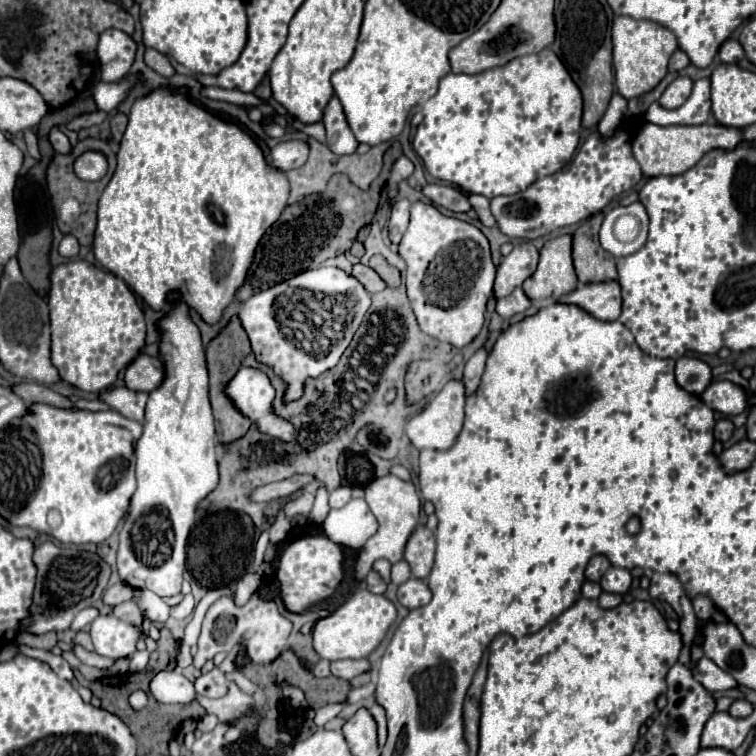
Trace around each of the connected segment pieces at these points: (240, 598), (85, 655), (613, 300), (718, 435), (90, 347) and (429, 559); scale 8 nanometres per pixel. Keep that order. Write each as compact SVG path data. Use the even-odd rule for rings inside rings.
M247 573L247 575L237 583L237 591L235 591L235 599L237 599L237 603L243 605L243 603L251 597L251 593L257 591L259 583L261 583L261 577L259 577L257 573ZM253 577L255 577L255 583L253 583Z
M75 645L75 647L73 647L73 653L75 653L75 655L81 659L81 663L85 663L85 665L91 665L91 667L99 667L99 669L103 669L103 667L109 667L109 665L113 665L113 661L111 661L109 657L103 657L103 655L91 653L91 651L83 649L81 645Z
M617 281L579 283L579 287L563 295L559 301L573 303L601 321L615 321L621 315L621 287Z
M727 417L719 419L717 425L715 425L715 439L727 441L731 435L733 435L733 423L731 423Z
M83 259L53 267L49 281L51 359L59 377L85 393L107 389L145 345L145 319L137 297L123 279Z
M417 525L403 551L403 559L411 565L411 573L419 579L425 579L433 567L433 555L435 535L425 525Z

